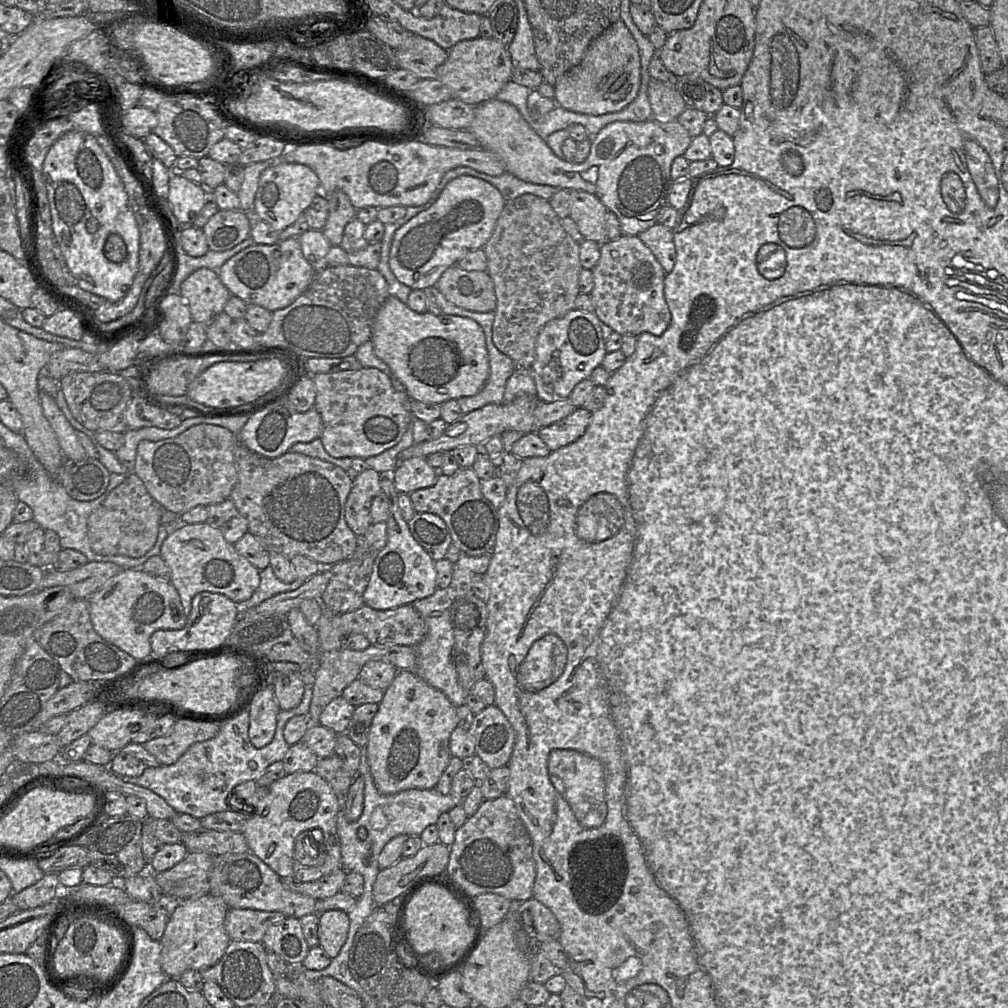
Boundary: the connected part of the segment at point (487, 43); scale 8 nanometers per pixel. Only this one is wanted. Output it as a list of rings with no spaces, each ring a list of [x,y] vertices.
[[[495,38],[462,40],[447,52],[447,59],[437,68],[437,79],[450,90],[453,99],[479,105],[495,98],[512,77],[513,64],[507,47]]]

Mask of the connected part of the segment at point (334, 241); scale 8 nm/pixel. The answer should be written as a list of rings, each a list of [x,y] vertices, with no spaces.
[[[342,191],[328,194],[327,201],[328,218],[321,231],[332,246],[340,246],[344,228],[348,222],[356,218],[357,209]]]

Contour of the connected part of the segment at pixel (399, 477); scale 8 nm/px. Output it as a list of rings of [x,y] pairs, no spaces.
[[[423,457],[399,461],[391,473],[399,494],[409,494],[418,489],[431,487],[435,484],[437,476],[438,471],[433,469]]]

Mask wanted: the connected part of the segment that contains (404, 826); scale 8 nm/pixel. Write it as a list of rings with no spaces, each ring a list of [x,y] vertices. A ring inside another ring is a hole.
[[[366,747],[360,748],[360,763],[358,774],[364,778],[364,807],[360,817],[355,821],[349,821],[345,816],[346,796],[337,796],[339,802],[339,812],[337,814],[337,832],[340,839],[342,867],[346,872],[357,872],[363,876],[364,891],[357,899],[354,908],[348,913],[350,924],[347,939],[342,946],[339,954],[331,960],[328,967],[323,970],[305,969],[305,975],[310,981],[317,981],[324,976],[331,976],[336,980],[353,989],[361,998],[368,995],[360,984],[352,977],[349,967],[349,951],[352,947],[355,934],[357,933],[364,920],[374,909],[373,885],[380,871],[378,857],[384,846],[398,835],[420,836],[423,830],[432,824],[436,824],[442,813],[449,812],[457,805],[461,805],[464,798],[449,793],[440,794],[435,788],[432,789],[409,789],[391,795],[383,795],[378,792],[373,777],[370,772]],[[365,828],[367,837],[361,840],[358,837],[358,830]]]

